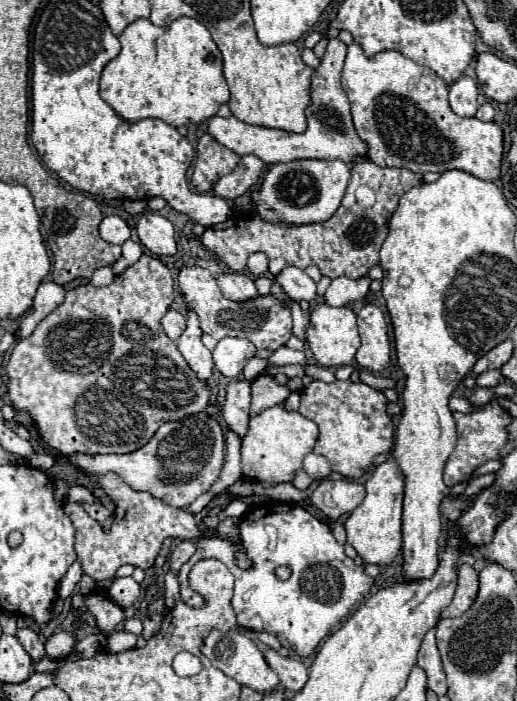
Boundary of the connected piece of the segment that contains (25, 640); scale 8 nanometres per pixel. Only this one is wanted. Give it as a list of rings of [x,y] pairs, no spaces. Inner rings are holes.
[[[29,627],[19,629],[17,639],[21,641],[21,645],[23,645],[23,647],[25,647],[25,651],[31,655],[31,659],[33,659],[33,661],[39,661],[41,657],[45,657],[43,641],[39,639],[39,635],[37,635],[33,629],[29,629]]]

